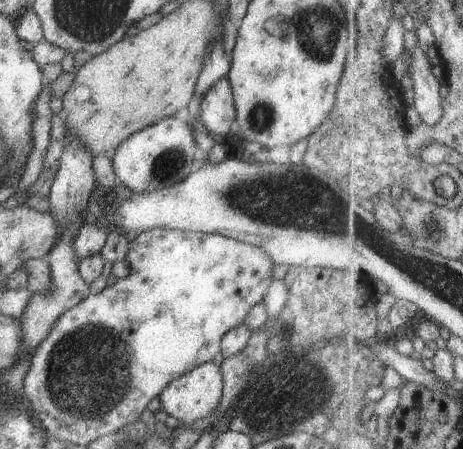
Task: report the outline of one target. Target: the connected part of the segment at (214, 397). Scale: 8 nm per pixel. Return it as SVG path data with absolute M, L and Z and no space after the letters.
M207 361L170 380L167 386L163 387L157 398L162 409L169 416L181 420L183 425L188 425L200 418L205 418L218 405L221 395L222 374L220 365Z

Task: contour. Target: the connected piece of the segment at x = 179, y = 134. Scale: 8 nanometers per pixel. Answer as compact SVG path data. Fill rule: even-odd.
M171 115L130 134L111 155L114 175L133 193L161 190L181 182L198 161L191 125Z

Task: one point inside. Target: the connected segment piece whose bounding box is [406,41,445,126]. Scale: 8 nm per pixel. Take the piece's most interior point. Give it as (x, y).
(429, 93)

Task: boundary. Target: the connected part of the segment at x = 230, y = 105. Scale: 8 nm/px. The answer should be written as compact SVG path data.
M227 77L218 78L202 94L199 106L199 118L209 135L223 140L230 134L231 128L235 125L236 112L232 88Z

